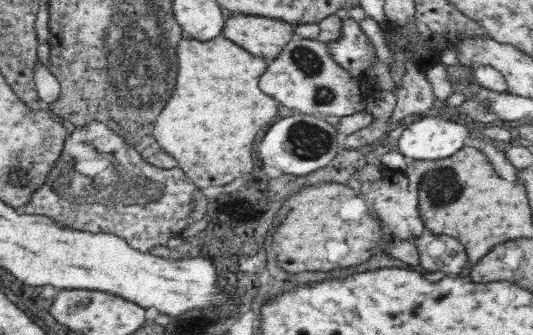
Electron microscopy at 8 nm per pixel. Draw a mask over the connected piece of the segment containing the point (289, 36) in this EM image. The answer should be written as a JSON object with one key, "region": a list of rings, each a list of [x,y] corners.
{"region":[[[234,16],[226,20],[224,34],[234,44],[242,46],[260,58],[278,57],[282,49],[297,37],[294,26],[282,20],[270,20],[264,16]]]}

